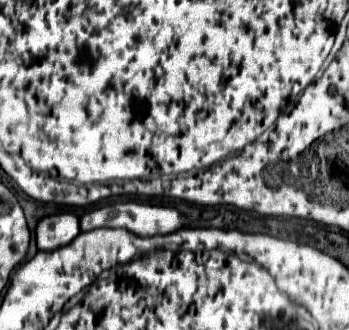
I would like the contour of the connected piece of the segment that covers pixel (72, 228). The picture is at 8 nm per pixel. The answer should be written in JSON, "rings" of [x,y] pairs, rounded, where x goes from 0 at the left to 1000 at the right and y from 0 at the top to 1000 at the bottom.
{"rings":[[[215,648],[129,655],[100,697],[112,758],[163,758],[209,733],[226,709],[226,661]]]}

